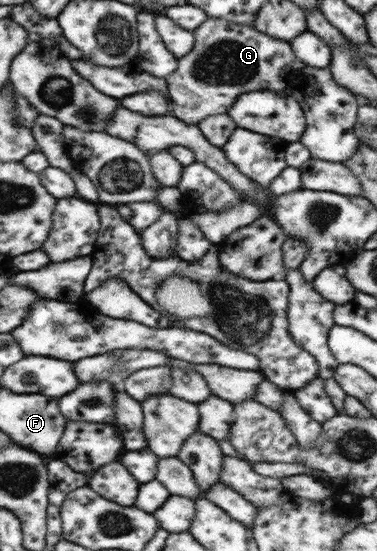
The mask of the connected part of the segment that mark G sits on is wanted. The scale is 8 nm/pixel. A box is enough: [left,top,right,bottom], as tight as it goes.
[165,18,305,125]

